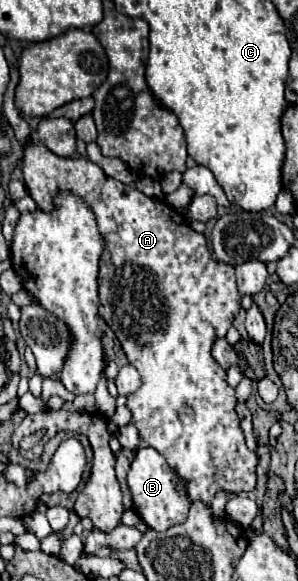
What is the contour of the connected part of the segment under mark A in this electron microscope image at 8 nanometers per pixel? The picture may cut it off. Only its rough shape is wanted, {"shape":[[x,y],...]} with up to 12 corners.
{"shape":[[24,147],[42,211],[80,197],[106,243],[98,315],[126,401],[192,503],[256,487],[210,355],[234,267],[178,209],[84,157]]}

